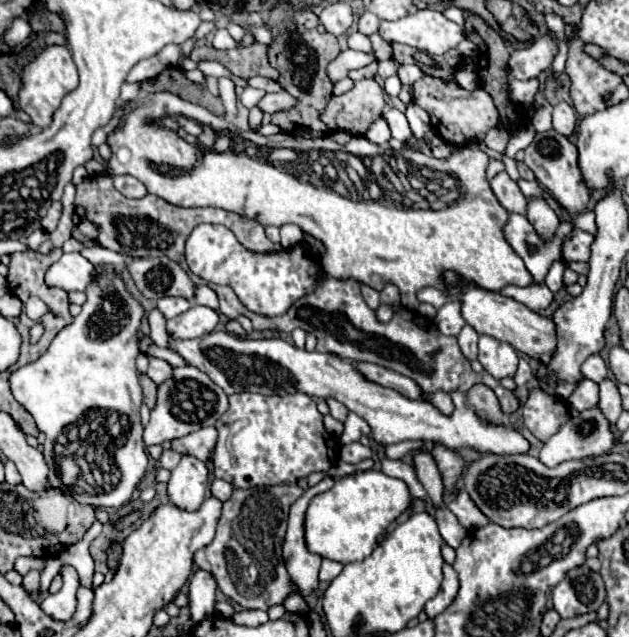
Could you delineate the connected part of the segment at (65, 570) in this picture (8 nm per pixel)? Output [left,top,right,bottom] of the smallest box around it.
[41,567,79,621]

